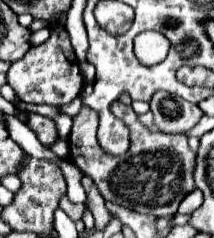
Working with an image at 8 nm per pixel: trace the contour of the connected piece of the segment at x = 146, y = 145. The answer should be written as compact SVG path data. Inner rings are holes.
M83 105L80 113L74 117L72 131L68 135L70 145L70 161L100 189L106 201L132 209L136 213L154 215L154 217L170 217L178 211L180 201L188 191L194 189L194 159L196 153L190 151L186 135L166 135L148 131L134 113L131 106L124 105L127 113L121 119L130 127L130 151L122 157L108 157L97 141L97 113Z

